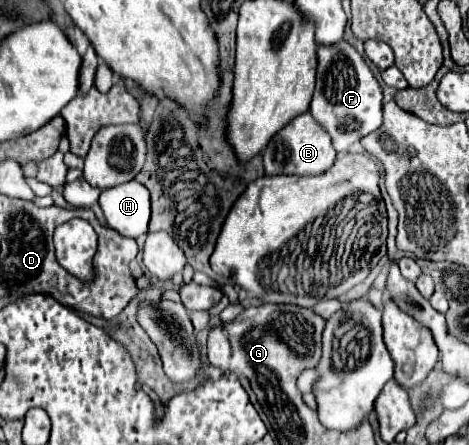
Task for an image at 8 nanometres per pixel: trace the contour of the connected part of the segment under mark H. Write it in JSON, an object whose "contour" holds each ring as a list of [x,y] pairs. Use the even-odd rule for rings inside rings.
{"contour":[[[132,180],[100,194],[100,208],[106,224],[120,236],[138,238],[146,234],[150,220],[150,196],[146,188]]]}

